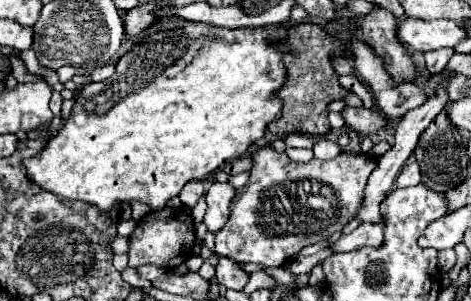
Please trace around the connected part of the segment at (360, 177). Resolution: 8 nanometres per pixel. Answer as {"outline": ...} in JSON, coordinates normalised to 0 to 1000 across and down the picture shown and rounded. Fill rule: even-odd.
{"outline":[[[577,482],[539,508],[535,542],[544,542],[544,601],[501,628],[484,741],[459,774],[459,841],[556,887],[594,887],[641,821],[726,767],[760,714],[777,601],[798,555],[790,515],[747,515],[739,502],[722,502],[701,535],[628,542],[607,508],[582,502]]]}

